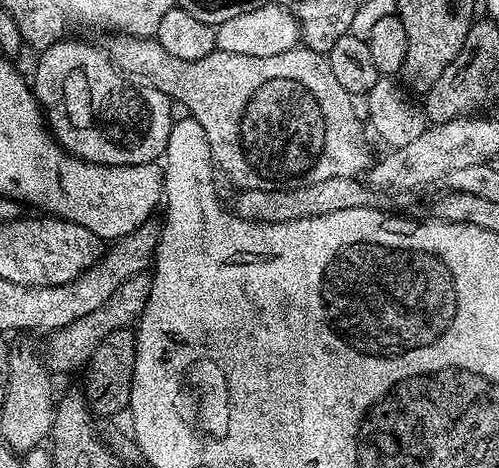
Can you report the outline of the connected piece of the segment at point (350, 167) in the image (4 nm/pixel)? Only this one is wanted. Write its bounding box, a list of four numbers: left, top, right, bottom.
[106,33,374,190]

